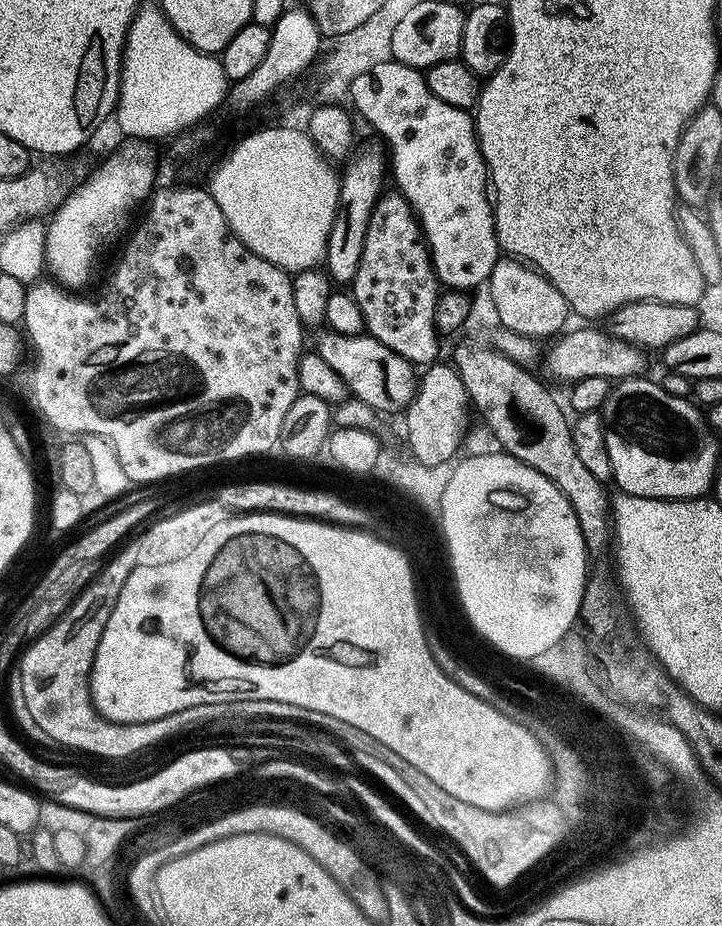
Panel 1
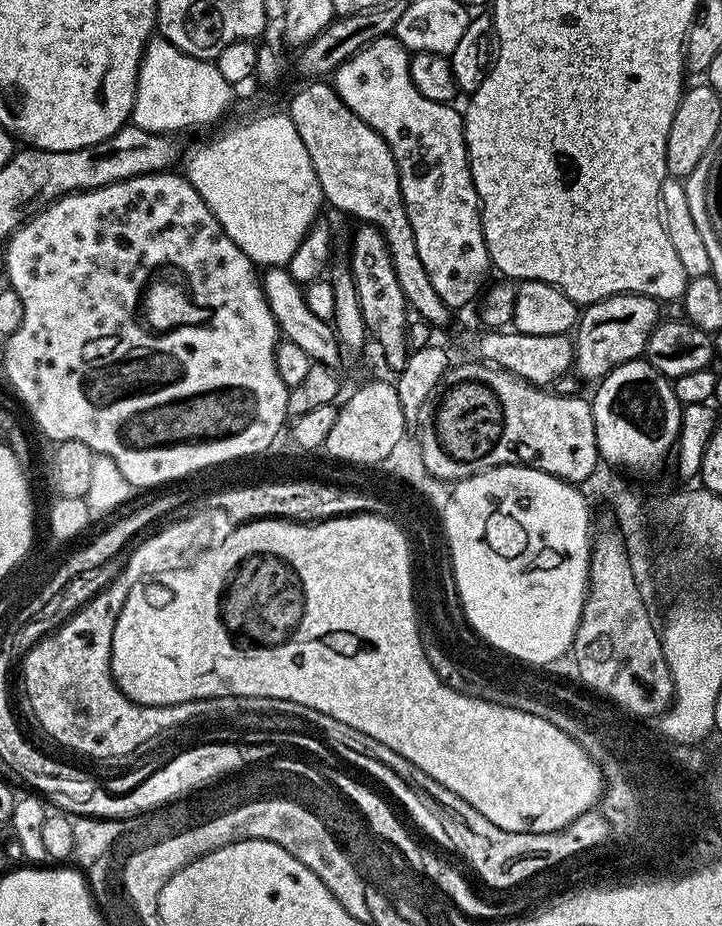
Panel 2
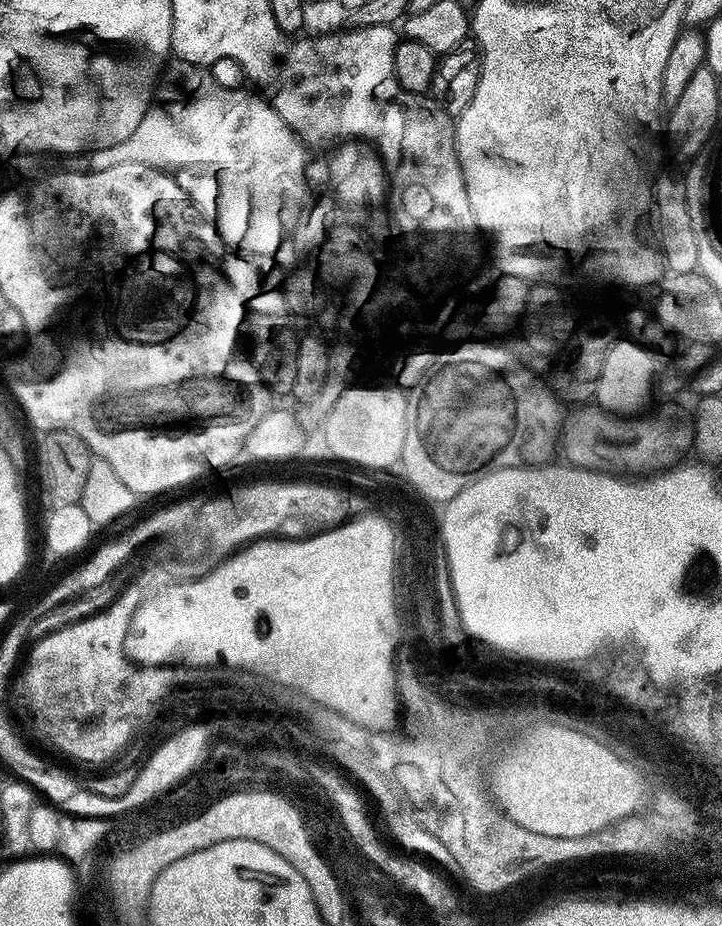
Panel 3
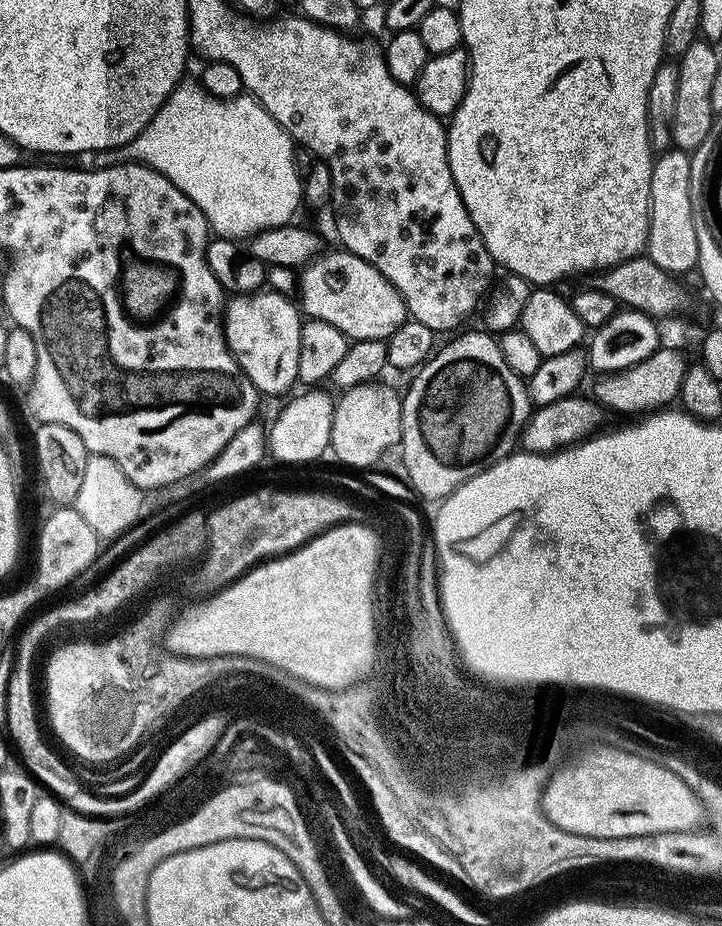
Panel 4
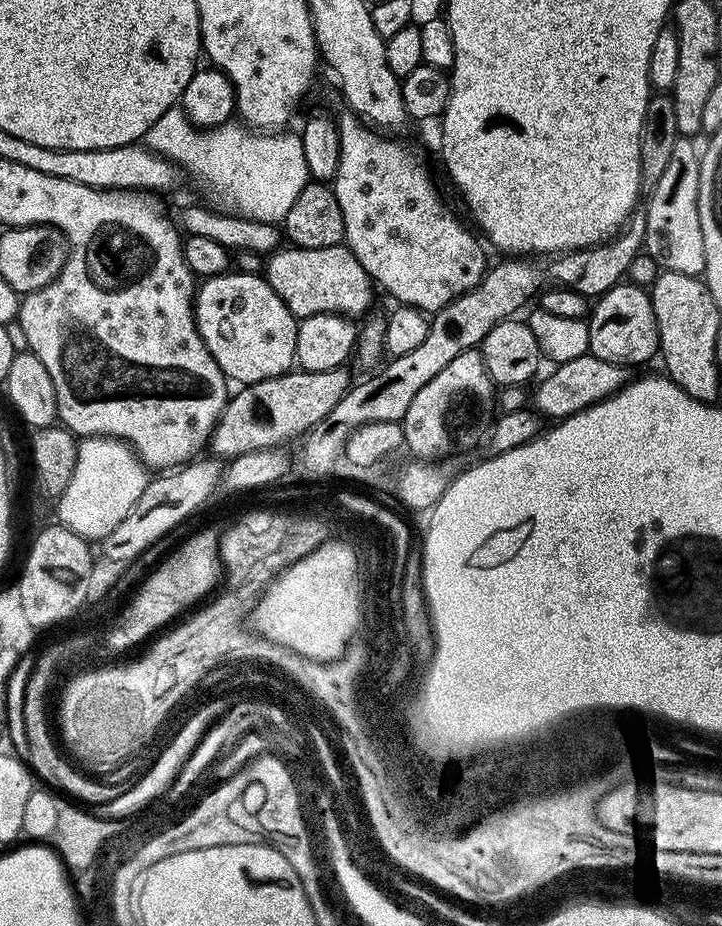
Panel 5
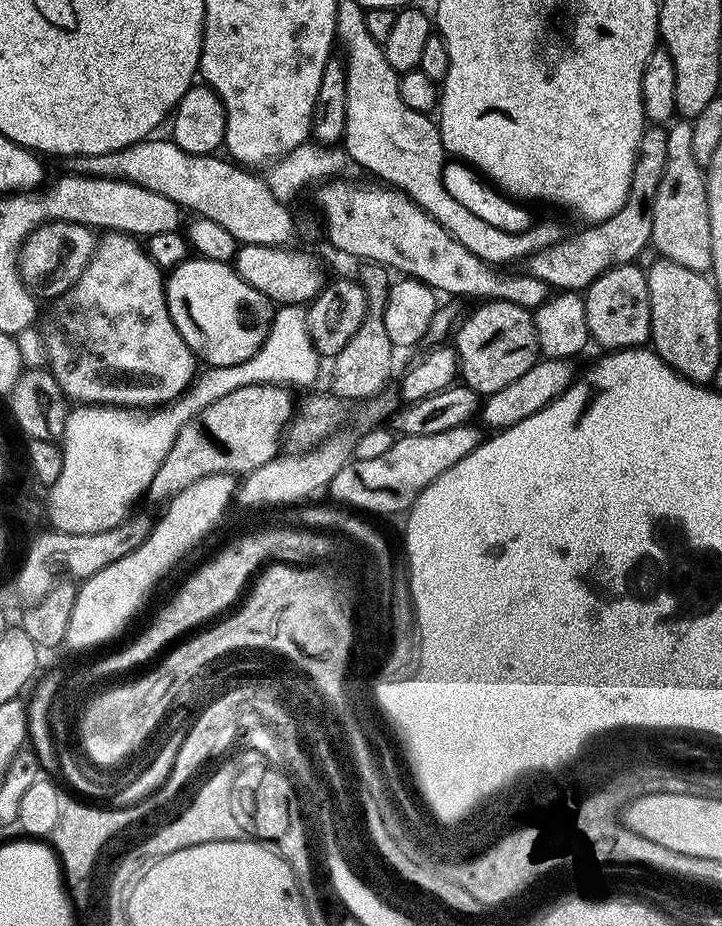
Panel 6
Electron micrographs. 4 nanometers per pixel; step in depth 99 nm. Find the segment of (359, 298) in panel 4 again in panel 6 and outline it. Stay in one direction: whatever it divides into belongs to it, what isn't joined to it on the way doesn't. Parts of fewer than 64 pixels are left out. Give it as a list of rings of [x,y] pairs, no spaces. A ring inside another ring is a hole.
[[[240,244],[234,267],[243,280],[250,282],[273,305],[307,305],[324,289],[324,268],[316,256],[308,252],[291,252],[291,247],[275,244]]]

